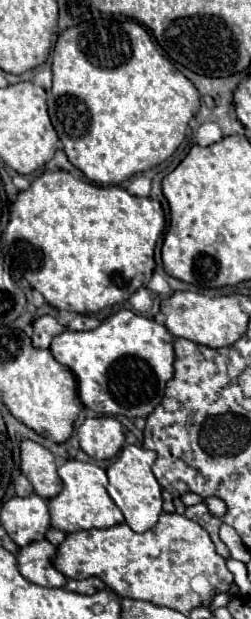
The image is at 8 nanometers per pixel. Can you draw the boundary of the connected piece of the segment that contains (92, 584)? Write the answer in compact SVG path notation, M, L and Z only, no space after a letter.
M88 577L88 579L82 579L82 581L70 579L66 583L66 589L68 591L74 591L74 593L82 593L82 595L94 595L96 591L106 589L106 585L98 577Z

